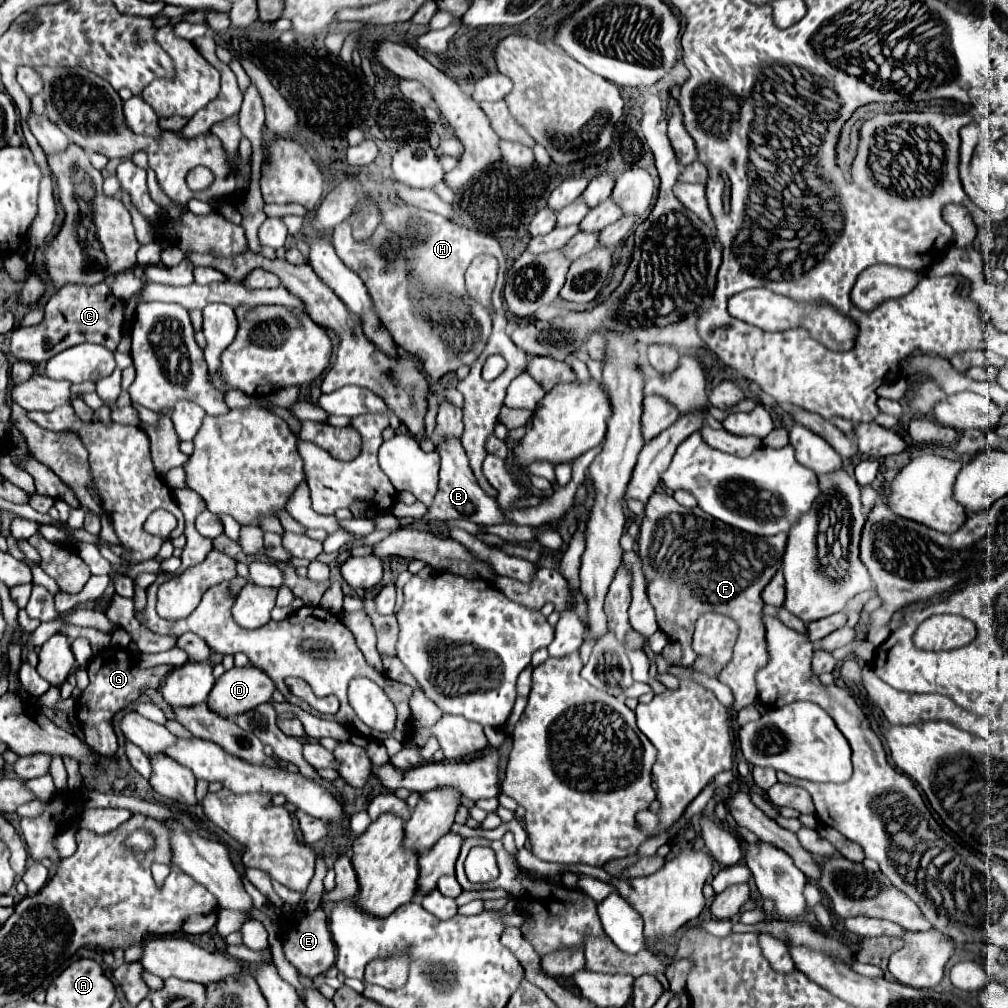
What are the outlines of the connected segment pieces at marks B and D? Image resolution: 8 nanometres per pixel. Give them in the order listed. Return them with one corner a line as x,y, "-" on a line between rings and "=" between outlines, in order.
444,438
436,446
440,454
440,480
438,480
438,492
434,496
432,506
428,508
424,518
416,518
414,524
424,524
430,520
450,520
450,518
464,518
476,524
502,524
502,512
494,498
490,498
478,484
476,478
468,466
466,452
460,444
460,438
=
254,666
224,672
208,694
208,708
224,718
236,718
270,700
274,682

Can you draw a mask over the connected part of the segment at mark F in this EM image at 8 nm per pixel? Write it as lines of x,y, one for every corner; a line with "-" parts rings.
654,492
648,498
644,508
644,518
642,518
640,536
638,536
638,550
640,550
638,556
642,560
642,572
646,578
646,594
650,604
656,610
660,632
664,632
670,641
680,642
682,646
682,659
678,666
691,666
697,658
697,654
692,649
692,636
694,624
704,612
714,610
716,614
724,614
736,620
738,624
740,632
734,646
734,656
718,674
718,680
726,684
734,694
734,704
732,704
734,710
750,706
758,696
754,674
758,666
766,664
766,638
764,638
764,622
762,622
764,602
760,594
766,588
766,584
774,578
778,568
782,566
786,540
788,540
788,534
760,538
760,536
752,536
742,530
736,530
732,526
726,526
724,522
710,518
700,508
680,506
666,492

